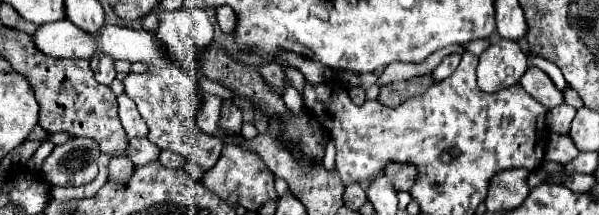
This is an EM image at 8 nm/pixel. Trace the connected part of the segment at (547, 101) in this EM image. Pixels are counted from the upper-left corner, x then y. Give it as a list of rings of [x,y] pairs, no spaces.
[[[529,67],[527,71],[525,71],[525,75],[521,77],[521,87],[535,99],[535,101],[539,101],[543,107],[547,107],[547,109],[553,109],[553,107],[557,107],[557,105],[561,105],[563,103],[563,95],[561,95],[561,91],[551,83],[551,79],[543,73],[543,71],[539,71],[537,67]]]

